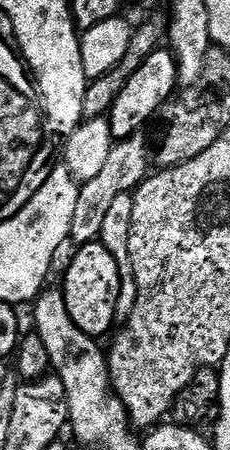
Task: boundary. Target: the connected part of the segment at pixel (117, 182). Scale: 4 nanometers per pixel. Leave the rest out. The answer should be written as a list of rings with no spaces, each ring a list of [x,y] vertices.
[[[144,134],[132,135],[129,139],[114,142],[111,153],[107,153],[107,161],[103,169],[91,181],[80,184],[79,201],[75,205],[75,218],[71,220],[69,239],[74,244],[91,243],[100,240],[103,220],[110,205],[121,195],[128,195],[137,190],[137,186],[150,174],[151,147],[145,144]]]

